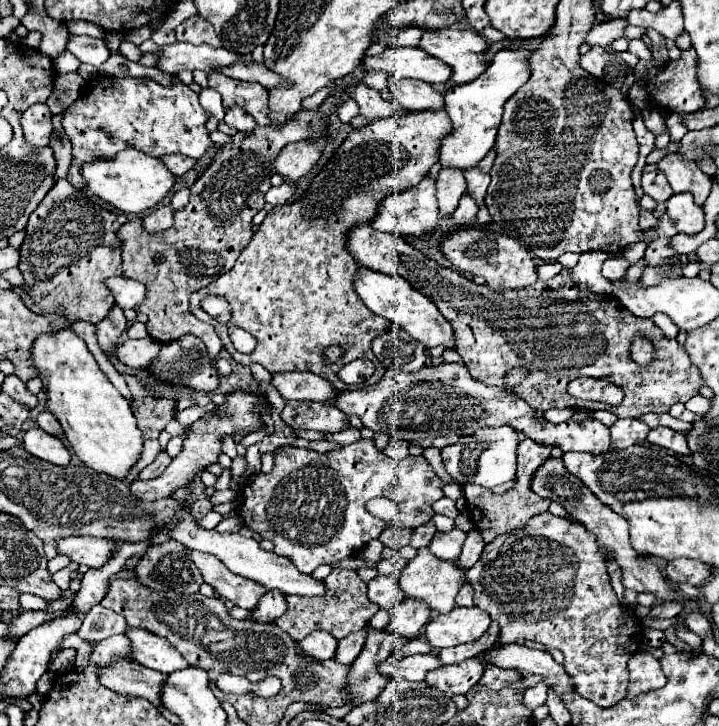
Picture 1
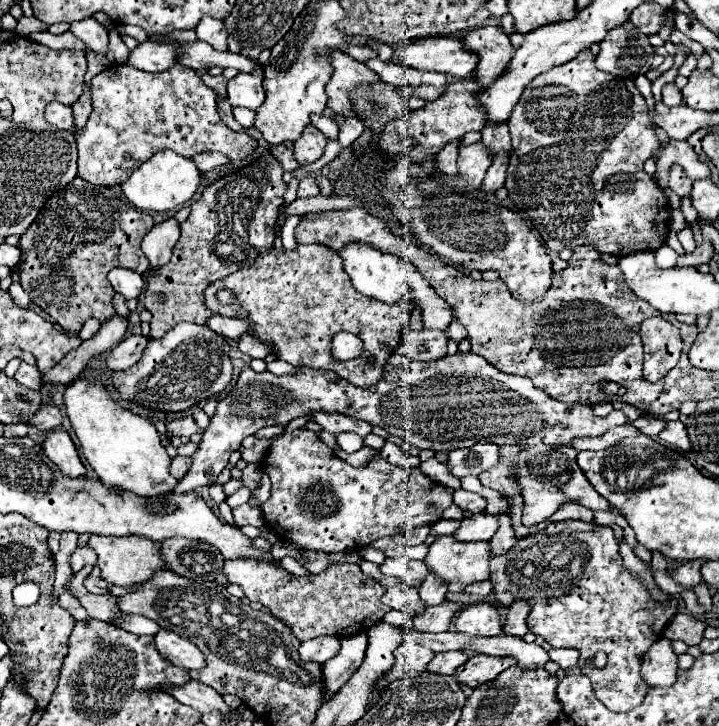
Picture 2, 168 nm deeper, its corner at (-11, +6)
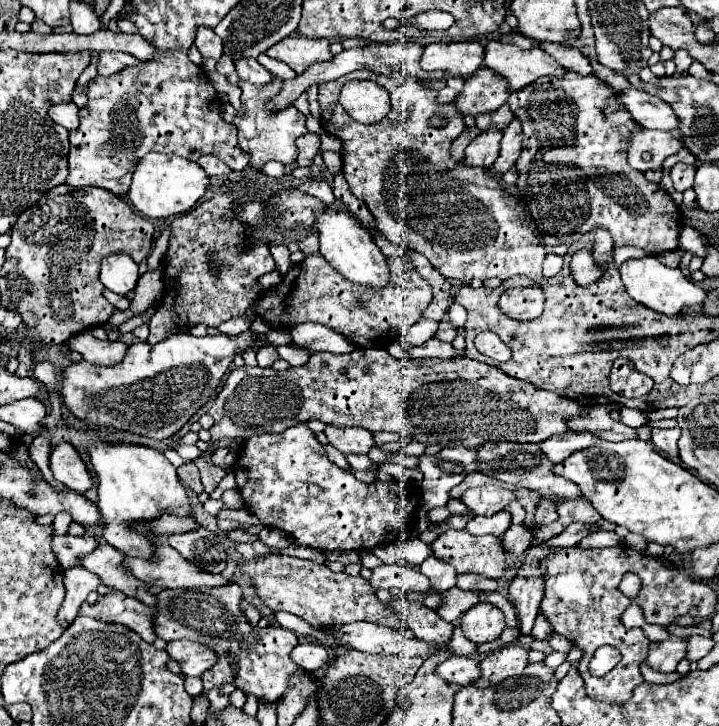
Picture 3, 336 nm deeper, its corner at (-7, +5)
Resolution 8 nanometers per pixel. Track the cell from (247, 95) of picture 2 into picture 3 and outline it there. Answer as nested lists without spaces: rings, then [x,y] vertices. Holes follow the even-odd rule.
[[[243,59],[243,61],[235,61],[235,69],[239,79],[245,79],[253,85],[265,85],[271,81],[271,73],[257,63],[257,59]]]

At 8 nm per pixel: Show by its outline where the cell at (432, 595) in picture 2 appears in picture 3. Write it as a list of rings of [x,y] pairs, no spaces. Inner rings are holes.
[[[429,555],[423,563],[421,563],[421,573],[429,577],[431,587],[445,593],[451,587],[455,587],[457,581],[457,573],[455,569],[451,569],[451,565],[447,565],[445,561],[439,561],[437,557]]]

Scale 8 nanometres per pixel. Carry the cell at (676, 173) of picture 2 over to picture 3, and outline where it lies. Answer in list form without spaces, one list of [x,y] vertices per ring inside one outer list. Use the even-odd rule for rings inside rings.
[[[675,163],[671,169],[671,179],[673,187],[677,191],[687,191],[693,187],[693,177],[695,177],[695,167],[685,165],[685,163]]]

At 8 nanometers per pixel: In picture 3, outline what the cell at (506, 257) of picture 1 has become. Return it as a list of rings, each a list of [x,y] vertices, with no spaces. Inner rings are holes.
[[[355,71],[321,83],[318,90],[321,125],[327,133],[343,141],[345,179],[351,193],[365,201],[375,215],[377,229],[393,243],[423,253],[443,277],[455,277],[463,283],[487,277],[507,279],[513,275],[533,279],[533,285],[525,287],[529,291],[509,293],[507,315],[519,321],[539,317],[545,303],[541,287],[545,279],[541,273],[547,255],[545,243],[525,207],[515,203],[493,173],[469,167],[463,161],[453,163],[449,145],[465,129],[463,117],[455,113],[455,107],[449,103],[439,105],[435,101],[437,91],[425,89],[419,79],[403,77],[403,73],[395,73],[395,77],[373,77],[369,71]],[[353,79],[369,79],[387,89],[391,111],[381,123],[357,123],[339,103],[341,87]],[[435,115],[447,119],[447,125],[433,127],[431,119]]]

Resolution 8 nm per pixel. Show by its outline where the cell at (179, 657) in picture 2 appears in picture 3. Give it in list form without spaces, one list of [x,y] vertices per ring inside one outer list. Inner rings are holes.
[[[169,641],[165,649],[171,655],[171,659],[181,665],[181,671],[185,675],[199,677],[215,665],[215,653],[209,647],[201,645],[201,643]]]

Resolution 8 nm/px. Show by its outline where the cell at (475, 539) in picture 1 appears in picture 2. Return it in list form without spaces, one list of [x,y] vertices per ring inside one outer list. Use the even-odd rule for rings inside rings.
[[[501,514],[499,516],[499,530],[489,540],[489,544],[491,544],[493,556],[503,554],[503,552],[511,550],[511,546],[517,544],[517,536],[515,536],[515,530],[511,526],[511,516],[507,516],[507,514]]]

